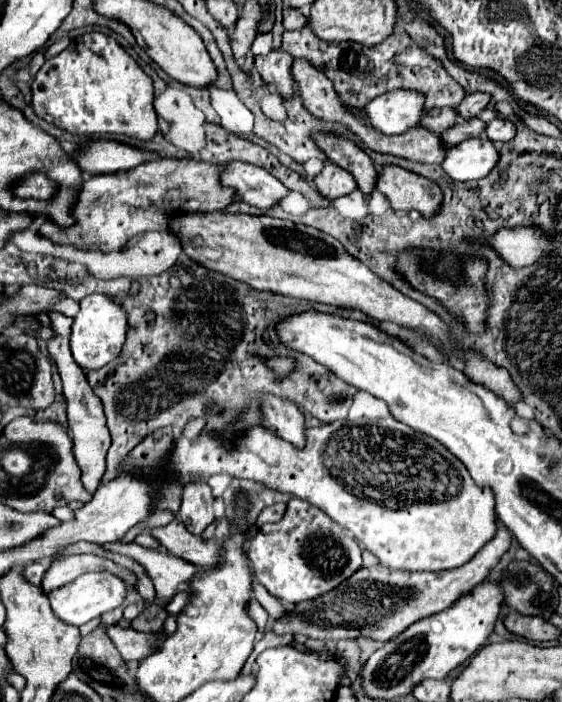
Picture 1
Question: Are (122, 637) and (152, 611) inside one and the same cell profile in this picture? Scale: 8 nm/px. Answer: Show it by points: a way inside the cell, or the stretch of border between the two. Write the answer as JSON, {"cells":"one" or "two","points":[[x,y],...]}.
{"cells":"two","points":[[131,627],[135,630],[140,630],[141,632],[160,632],[163,627],[163,622],[165,621],[165,618],[168,616],[168,614]]}

